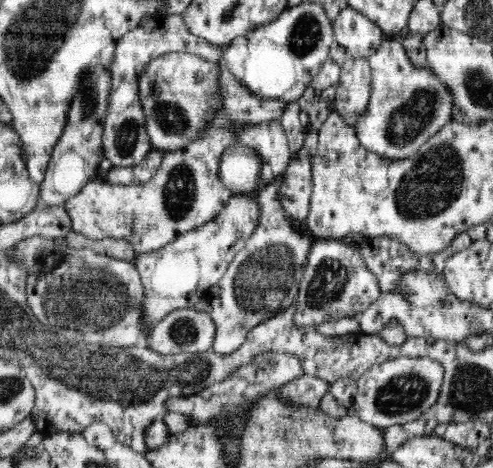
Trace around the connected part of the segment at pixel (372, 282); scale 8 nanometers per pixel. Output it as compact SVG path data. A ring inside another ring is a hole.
M322 239L311 246L294 305L294 326L305 327L360 316L381 295L376 275L368 269L359 249L339 239Z

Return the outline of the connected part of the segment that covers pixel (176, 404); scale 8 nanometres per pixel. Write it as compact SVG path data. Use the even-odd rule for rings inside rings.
M261 352L258 353L249 363L240 365L233 370L226 378L220 382L194 393L194 396L186 394L186 398L168 398L165 409L169 412L178 412L189 418L190 424L196 426L197 423L209 423L213 419L232 419L232 435L244 434L245 418L250 406L254 406L264 394L276 383L290 382L294 378L304 376L304 367L300 365L300 359L290 353L282 352Z

